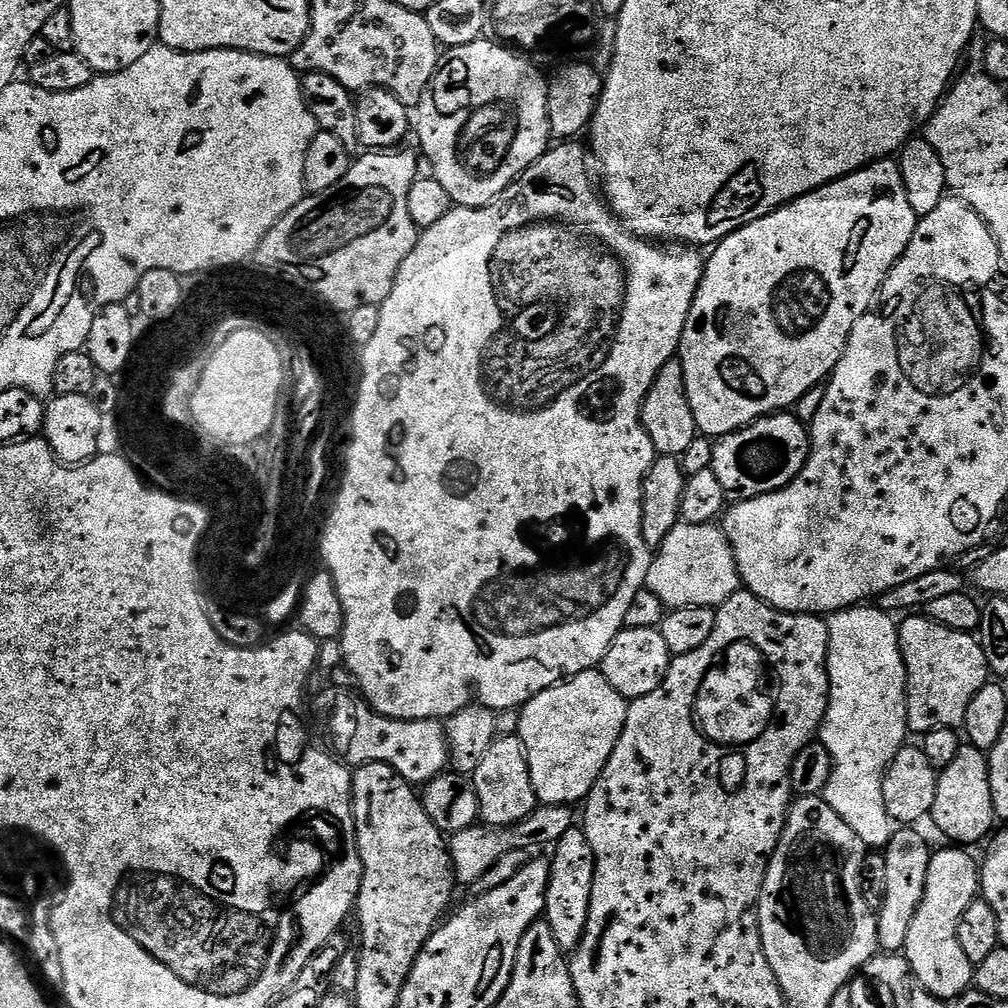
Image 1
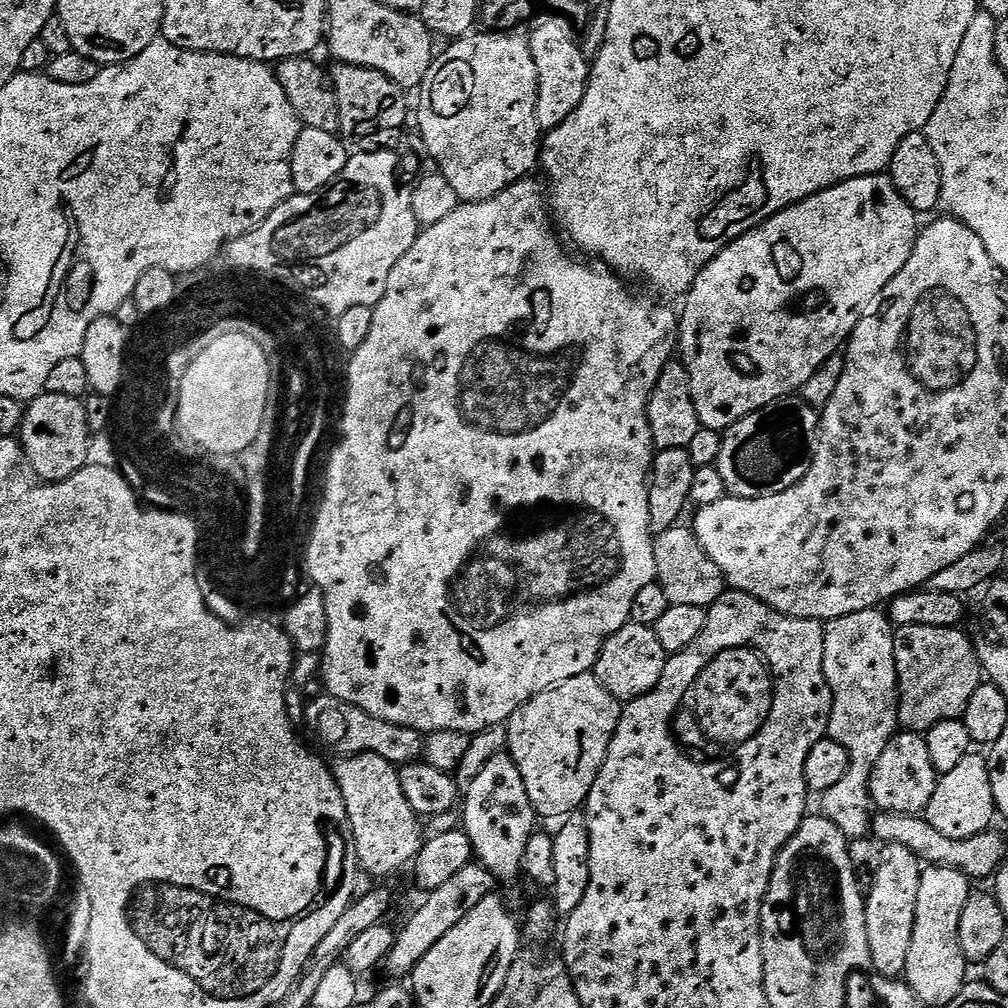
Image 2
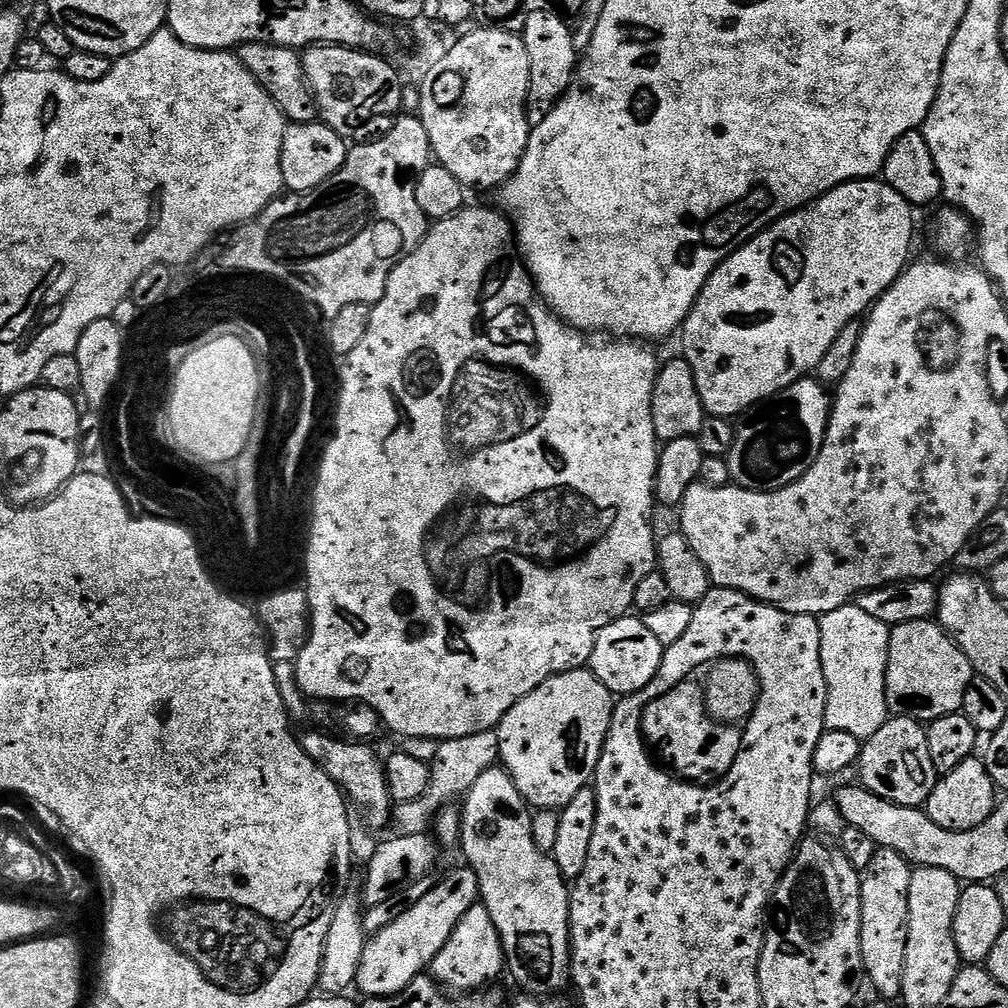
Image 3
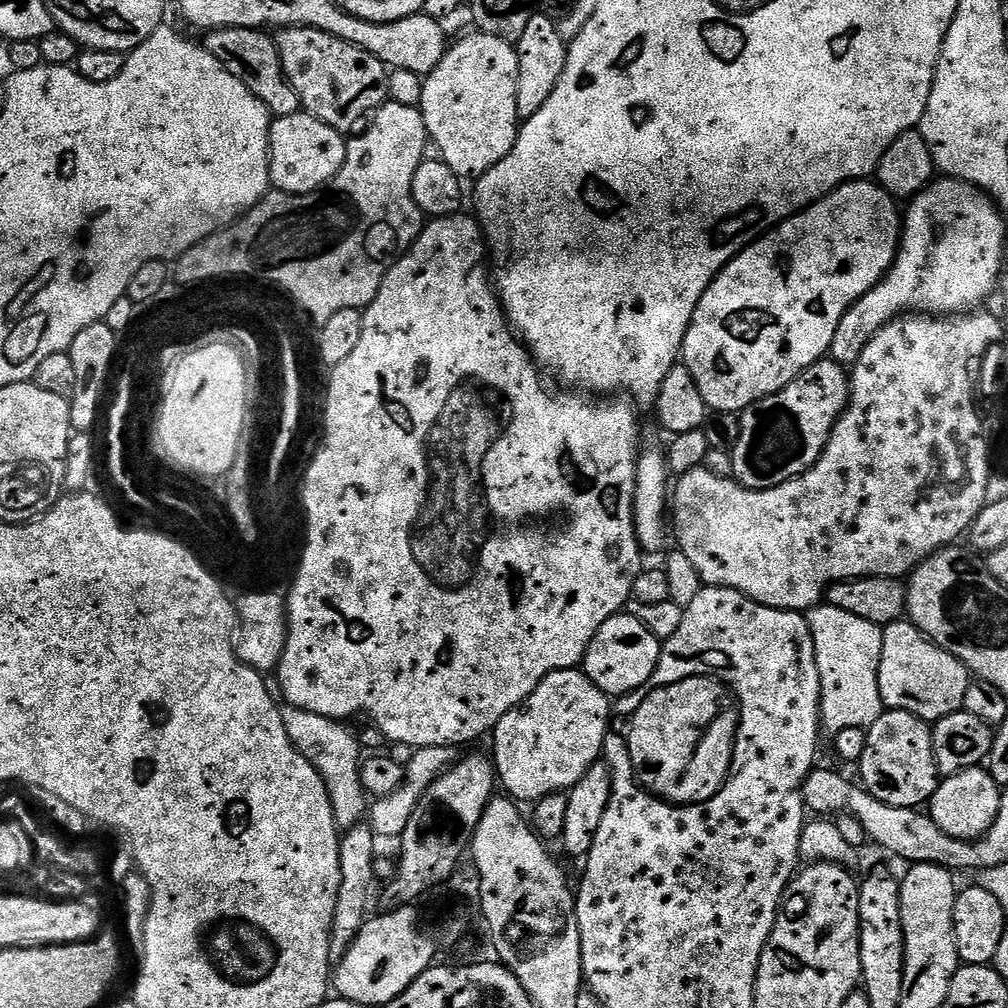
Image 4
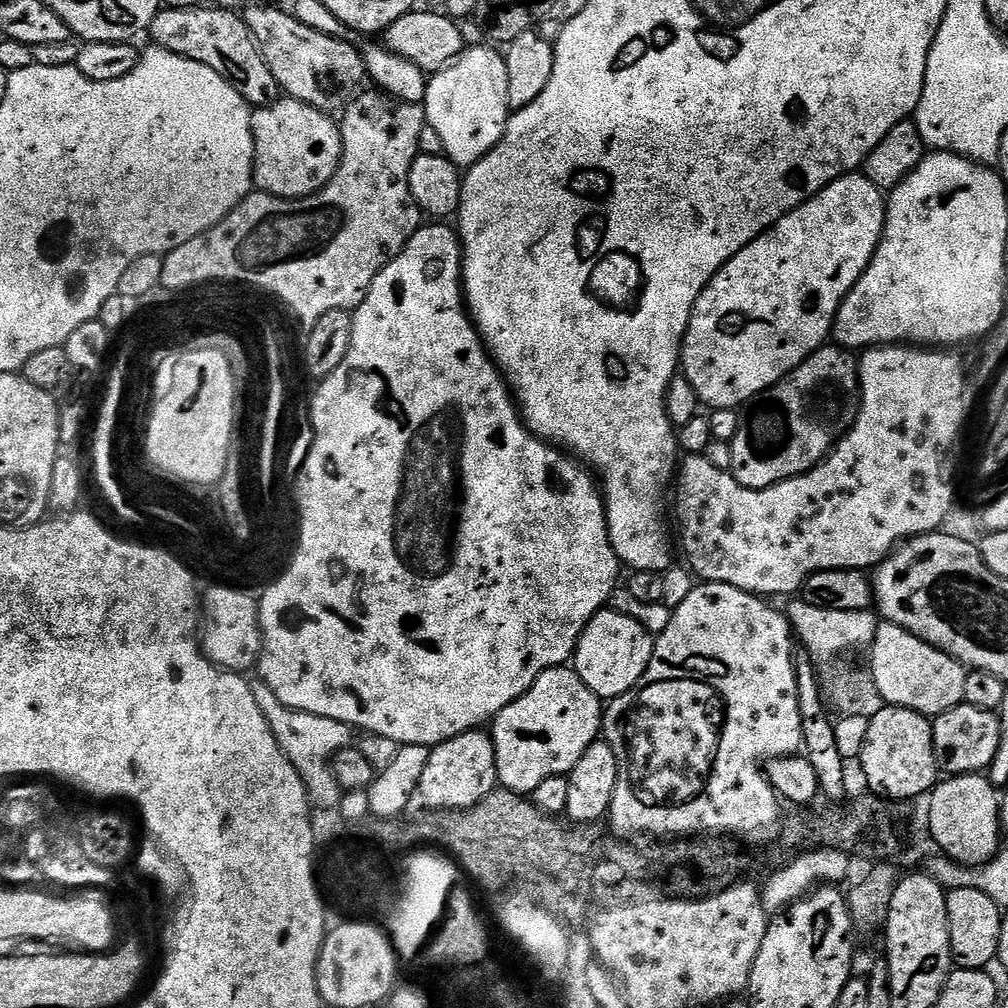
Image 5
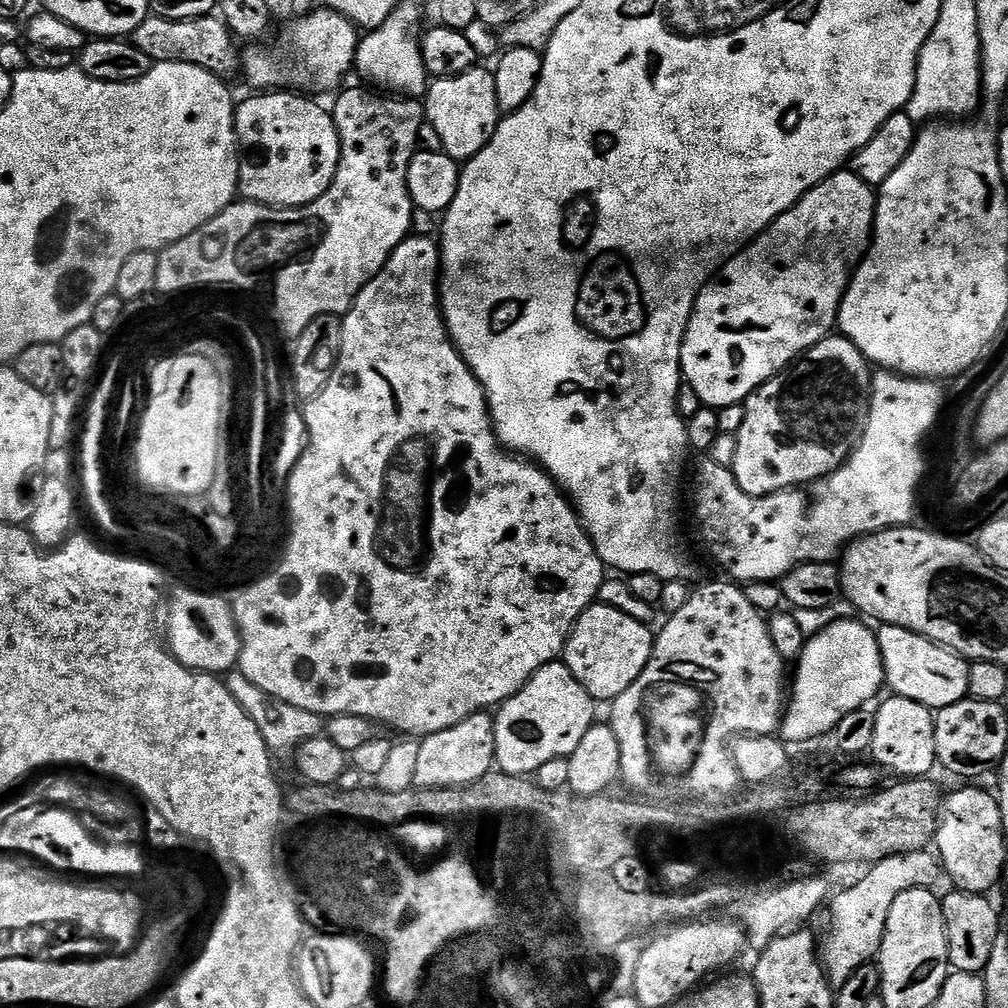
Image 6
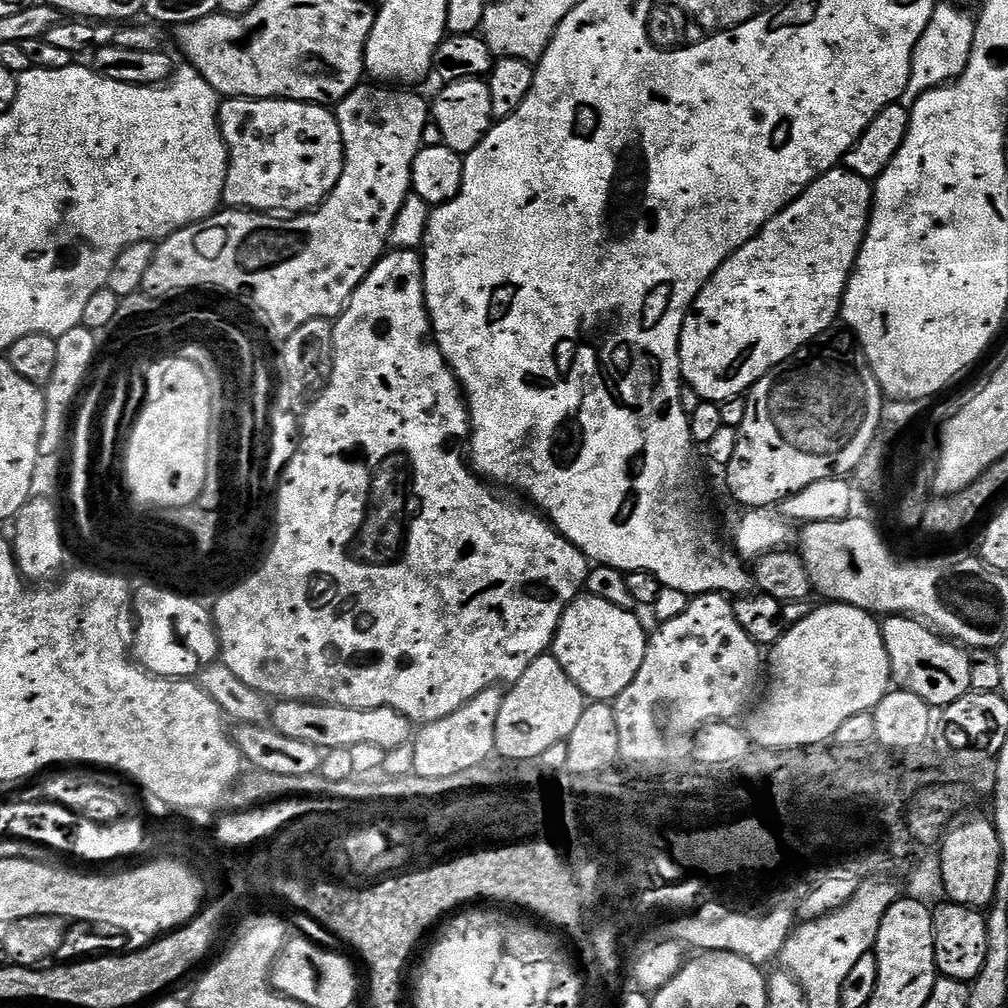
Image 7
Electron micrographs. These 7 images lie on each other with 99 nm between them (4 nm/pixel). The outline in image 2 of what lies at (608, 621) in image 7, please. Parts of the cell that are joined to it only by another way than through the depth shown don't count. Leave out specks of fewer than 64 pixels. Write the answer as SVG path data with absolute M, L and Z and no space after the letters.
M630 622L604 643L596 660L594 675L617 701L627 702L637 700L658 686L665 663L666 654L662 650L662 642L658 642L655 627Z

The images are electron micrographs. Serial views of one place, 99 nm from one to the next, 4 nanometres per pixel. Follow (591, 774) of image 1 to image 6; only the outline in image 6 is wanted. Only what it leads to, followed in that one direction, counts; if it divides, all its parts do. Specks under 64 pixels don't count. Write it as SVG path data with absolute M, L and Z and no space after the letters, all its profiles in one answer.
M563 662L542 666L528 679L521 692L515 692L499 705L495 713L499 771L528 778L546 766L546 762L572 756L586 730L590 730L597 719L595 707L590 693L577 682L574 674L570 674Z

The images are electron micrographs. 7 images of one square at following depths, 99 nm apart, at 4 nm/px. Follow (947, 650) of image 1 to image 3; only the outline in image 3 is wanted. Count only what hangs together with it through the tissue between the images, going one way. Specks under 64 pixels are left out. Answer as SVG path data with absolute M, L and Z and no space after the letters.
M935 619L891 625L886 662L886 702L892 716L931 722L960 712L966 698L966 686L970 686L972 679L974 669L966 654Z

